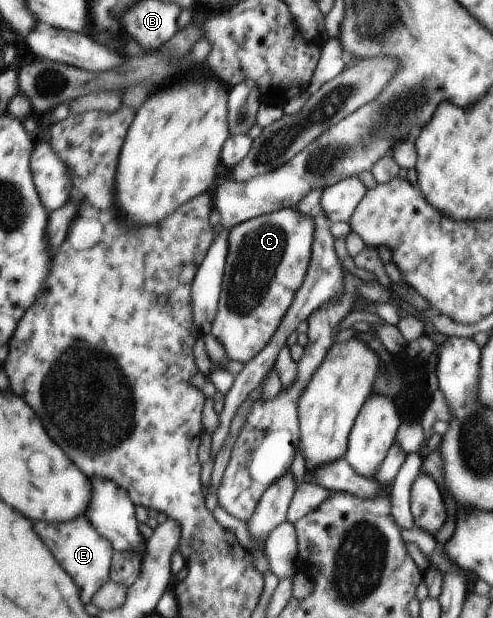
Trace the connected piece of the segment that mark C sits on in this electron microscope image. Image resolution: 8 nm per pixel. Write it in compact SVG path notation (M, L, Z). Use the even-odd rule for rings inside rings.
M283 208L257 216L232 229L220 306L216 320L212 322L212 334L226 348L230 360L242 364L249 363L268 346L269 340L276 334L277 328L296 298L296 292L304 283L312 255L313 235L312 217L300 216L295 208Z

